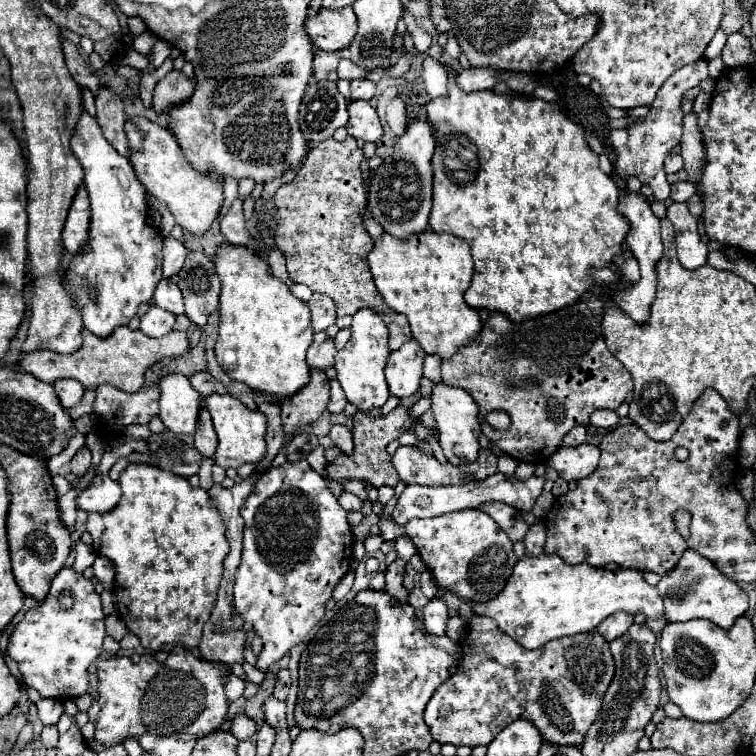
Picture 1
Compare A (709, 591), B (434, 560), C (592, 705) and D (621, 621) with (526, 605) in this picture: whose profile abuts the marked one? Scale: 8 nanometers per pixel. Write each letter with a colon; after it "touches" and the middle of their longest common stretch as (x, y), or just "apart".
A: touches (662, 600)
B: touches (501, 591)
C: touches (521, 643)
D: touches (611, 615)

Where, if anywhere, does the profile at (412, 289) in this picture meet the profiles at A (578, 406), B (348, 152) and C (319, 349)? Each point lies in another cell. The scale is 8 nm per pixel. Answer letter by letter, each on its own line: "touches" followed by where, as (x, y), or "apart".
A: touches (464, 345)
B: touches (382, 296)
C: apart

